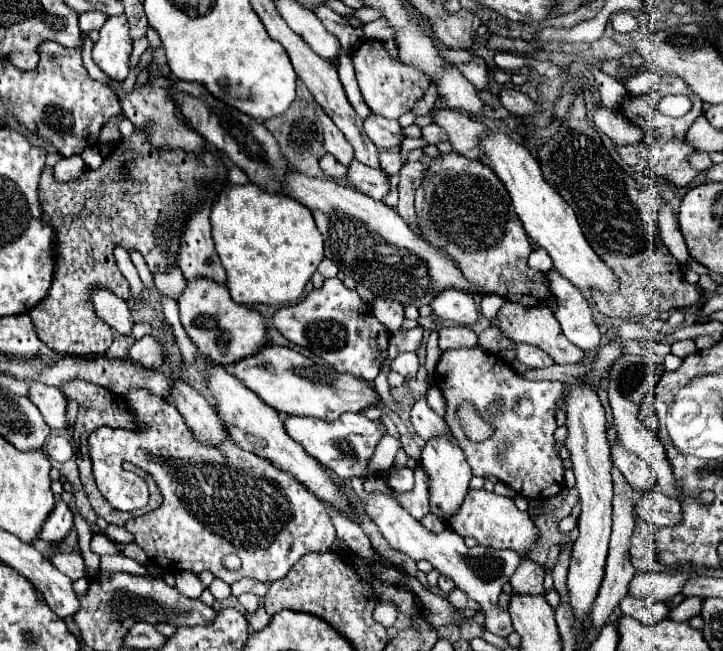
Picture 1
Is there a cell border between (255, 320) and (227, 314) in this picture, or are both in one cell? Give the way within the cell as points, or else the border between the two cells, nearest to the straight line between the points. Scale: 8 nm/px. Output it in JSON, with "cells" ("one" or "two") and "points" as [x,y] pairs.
{"cells":"one","points":[[241,320]]}

